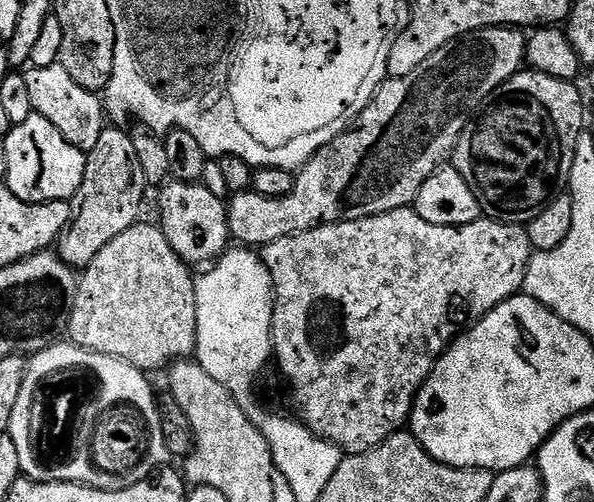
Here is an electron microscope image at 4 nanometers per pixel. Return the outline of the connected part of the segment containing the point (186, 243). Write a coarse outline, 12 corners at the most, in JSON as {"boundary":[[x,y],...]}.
{"boundary":[[199,181],[162,186],[161,228],[188,265],[214,262],[232,235],[224,198]]}

